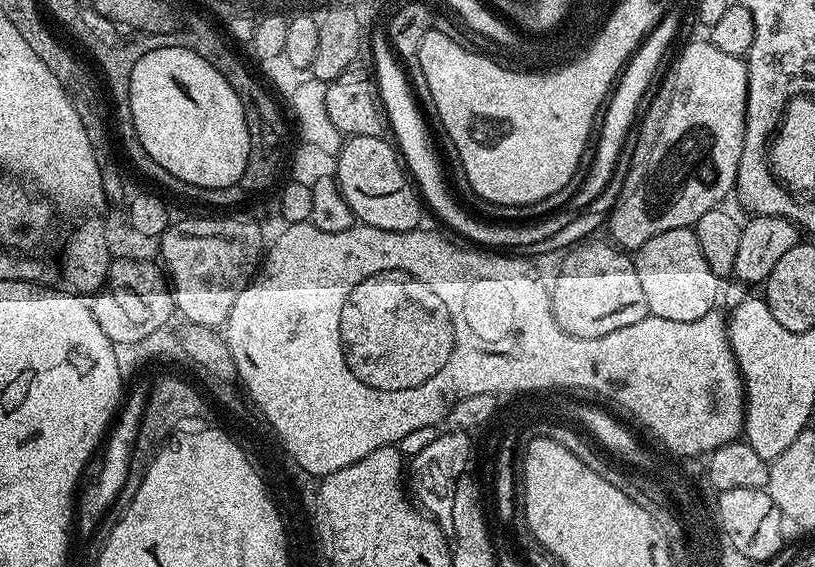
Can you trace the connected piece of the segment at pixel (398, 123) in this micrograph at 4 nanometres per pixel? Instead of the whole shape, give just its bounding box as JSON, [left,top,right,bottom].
[369,40,577,250]

